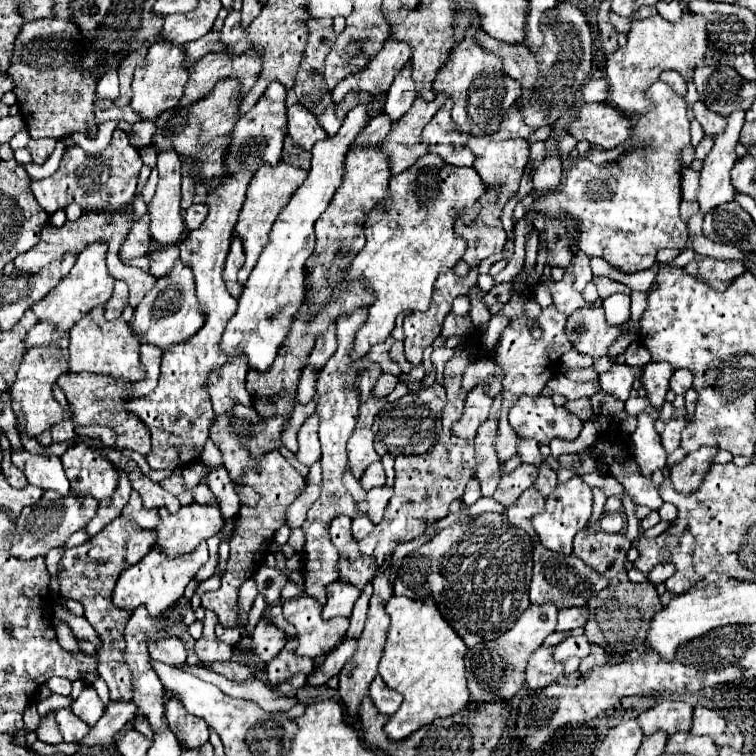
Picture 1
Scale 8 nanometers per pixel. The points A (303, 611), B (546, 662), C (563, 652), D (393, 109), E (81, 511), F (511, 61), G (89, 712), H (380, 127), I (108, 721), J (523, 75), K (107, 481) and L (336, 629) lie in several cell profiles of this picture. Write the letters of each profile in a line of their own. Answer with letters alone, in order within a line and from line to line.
A L
B
C
D
E
F J
G
H
I
K

